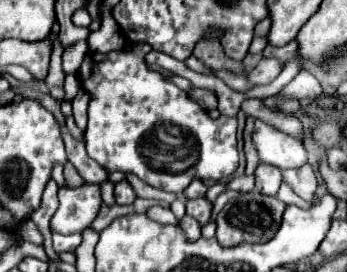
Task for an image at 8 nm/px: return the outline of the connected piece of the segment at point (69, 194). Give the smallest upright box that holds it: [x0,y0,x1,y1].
[50,184,102,234]

